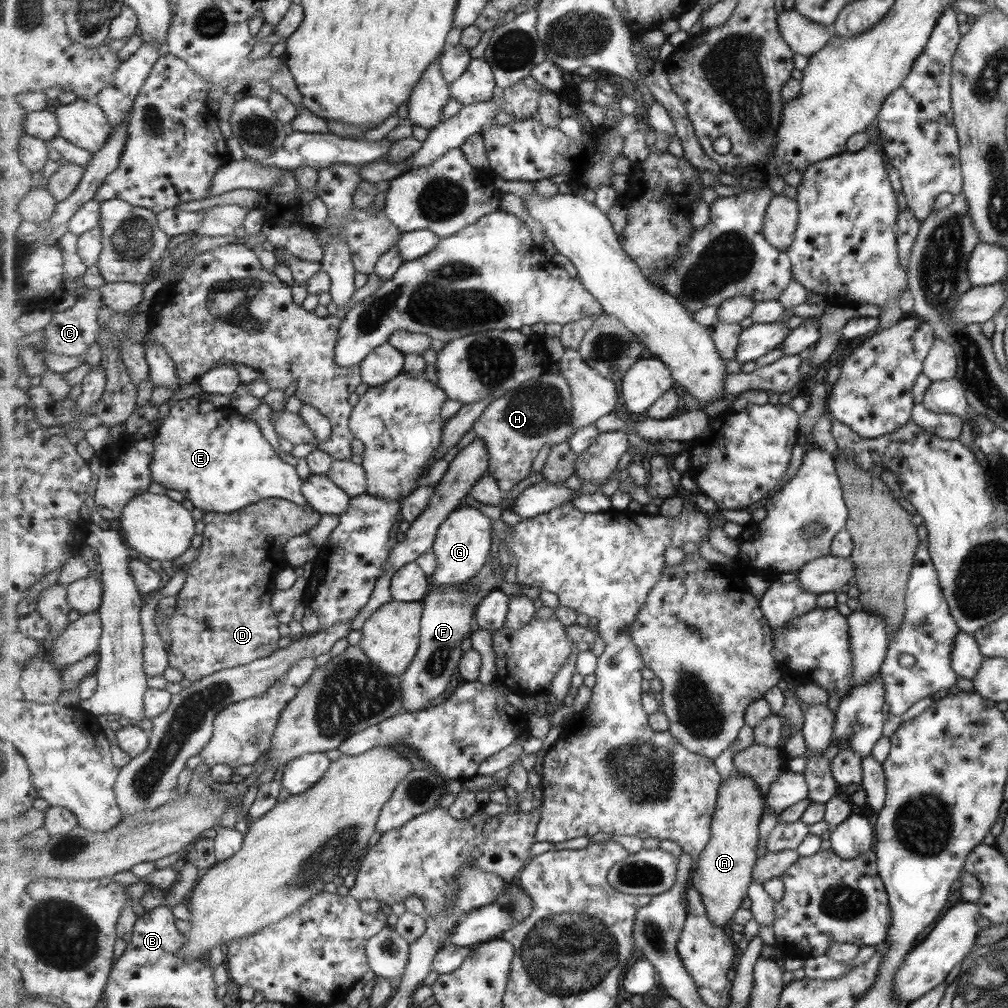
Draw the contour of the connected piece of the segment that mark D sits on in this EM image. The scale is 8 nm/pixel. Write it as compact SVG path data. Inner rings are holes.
M283 498L261 500L261 503L253 504L235 513L218 514L209 512L205 514L202 521L206 526L202 534L203 543L198 549L199 555L197 555L197 557L189 564L181 566L183 570L187 569L185 583L177 594L176 605L172 616L168 617L167 615L164 615L172 640L168 649L170 666L182 670L185 673L186 678L194 683L206 676L211 676L214 672L219 672L226 668L235 668L241 665L252 664L255 660L260 660L261 658L275 654L279 649L277 644L279 644L279 638L281 636L281 634L279 634L280 620L270 607L270 600L277 590L275 578L279 576L279 572L283 572L285 568L294 568L293 566L290 566L285 558L284 546L290 538L306 534L306 532L309 532L312 528L317 527L319 520L321 520L321 516L321 513L315 511L311 506L301 507L295 503L291 503L291 500L285 500Z

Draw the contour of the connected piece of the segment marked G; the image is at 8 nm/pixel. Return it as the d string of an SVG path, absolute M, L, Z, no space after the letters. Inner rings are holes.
M461 505L457 510L453 510L449 518L439 527L434 544L433 551L438 560L438 567L431 577L433 586L458 587L471 577L477 576L491 554L493 532L494 526L491 518L487 518L481 510L469 505Z

